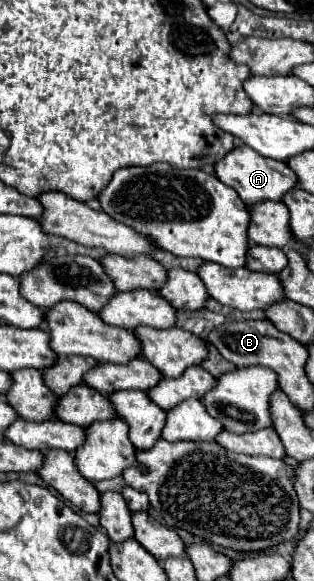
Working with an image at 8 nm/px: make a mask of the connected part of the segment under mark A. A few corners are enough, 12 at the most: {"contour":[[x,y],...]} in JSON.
{"contour":[[236,144],[214,174],[248,206],[298,186],[274,158]]}

